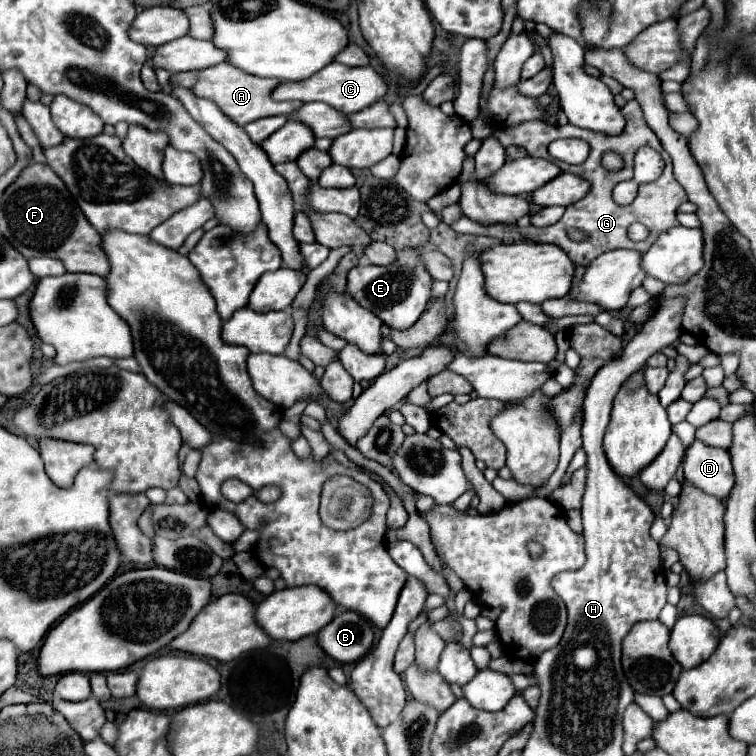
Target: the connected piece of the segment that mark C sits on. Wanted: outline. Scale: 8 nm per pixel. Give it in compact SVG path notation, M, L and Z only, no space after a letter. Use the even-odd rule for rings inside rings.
M331 62L325 68L321 68L319 72L315 72L313 76L309 76L307 80L281 82L271 92L271 98L273 100L299 100L299 102L321 100L321 102L329 104L331 108L335 108L343 114L353 114L353 112L359 112L359 110L371 106L373 102L381 100L385 96L385 92L387 92L385 80L371 66L351 68L351 66L345 66L345 64L339 64L339 62Z

